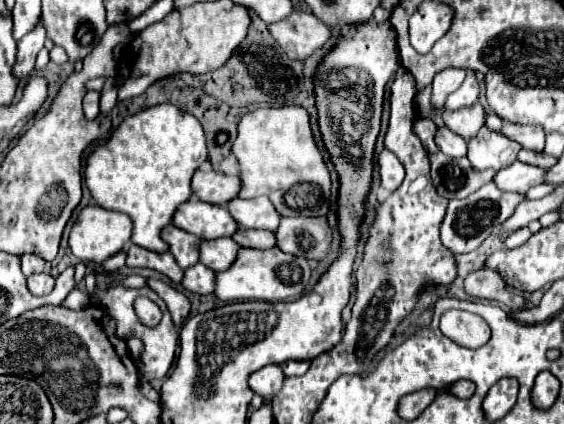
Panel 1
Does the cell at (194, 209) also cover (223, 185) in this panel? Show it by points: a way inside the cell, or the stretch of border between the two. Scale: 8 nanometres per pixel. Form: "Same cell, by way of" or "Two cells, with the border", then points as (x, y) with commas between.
Two cells, with the border (192, 196), (196, 197), (198, 200), (201, 200), (202, 202), (209, 202), (210, 204), (225, 207)

